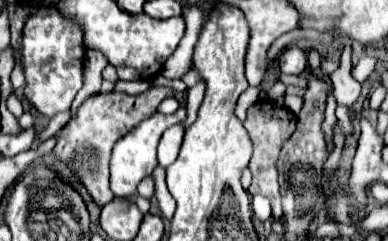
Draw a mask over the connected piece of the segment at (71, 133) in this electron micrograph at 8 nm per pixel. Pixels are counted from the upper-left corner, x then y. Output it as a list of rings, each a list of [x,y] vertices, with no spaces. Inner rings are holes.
[[[153,85],[139,95],[127,95],[117,91],[97,93],[77,109],[75,119],[71,119],[61,131],[57,131],[55,135],[57,143],[53,147],[53,153],[65,163],[73,163],[75,177],[85,185],[85,189],[89,191],[95,203],[105,205],[113,199],[113,193],[109,189],[109,159],[113,145],[123,135],[127,135],[135,125],[151,117],[165,97],[167,97],[167,87],[159,87],[159,85]]]

